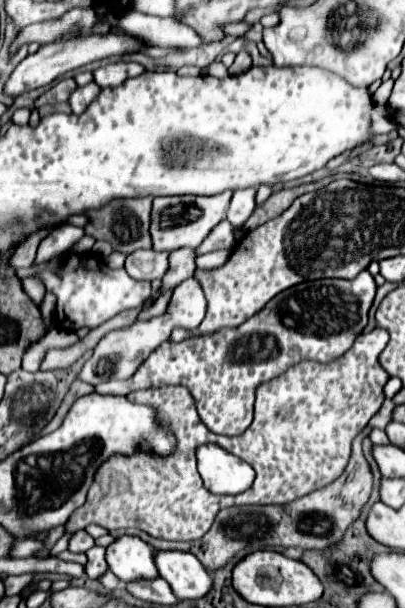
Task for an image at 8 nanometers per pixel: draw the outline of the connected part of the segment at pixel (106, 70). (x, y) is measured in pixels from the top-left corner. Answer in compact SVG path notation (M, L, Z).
M119 61L119 63L111 63L107 67L101 67L97 69L93 75L95 75L95 83L99 87L117 87L121 85L125 79L131 79L131 77L137 77L141 75L145 69L139 65L139 63L125 63L125 61Z

